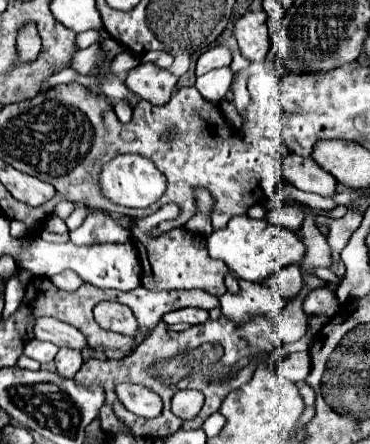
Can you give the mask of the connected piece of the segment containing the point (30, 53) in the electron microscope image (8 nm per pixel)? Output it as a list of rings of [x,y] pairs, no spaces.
[[[25,25],[25,29],[17,37],[17,51],[19,51],[19,61],[33,61],[39,53],[37,45],[37,31],[33,25]]]

